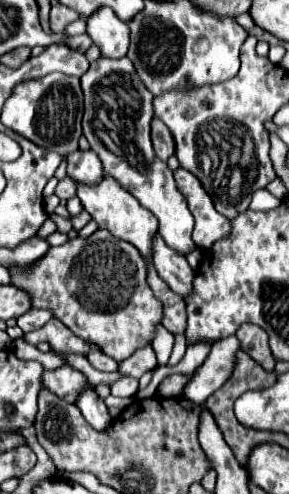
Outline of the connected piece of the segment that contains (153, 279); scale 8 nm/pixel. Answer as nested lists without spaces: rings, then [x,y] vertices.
[[[148,268],[148,284],[150,284],[154,296],[164,304],[162,326],[166,330],[170,330],[172,334],[184,334],[186,332],[186,302],[184,302],[184,298],[170,292],[168,284],[162,282],[162,278],[156,274],[154,268]]]

